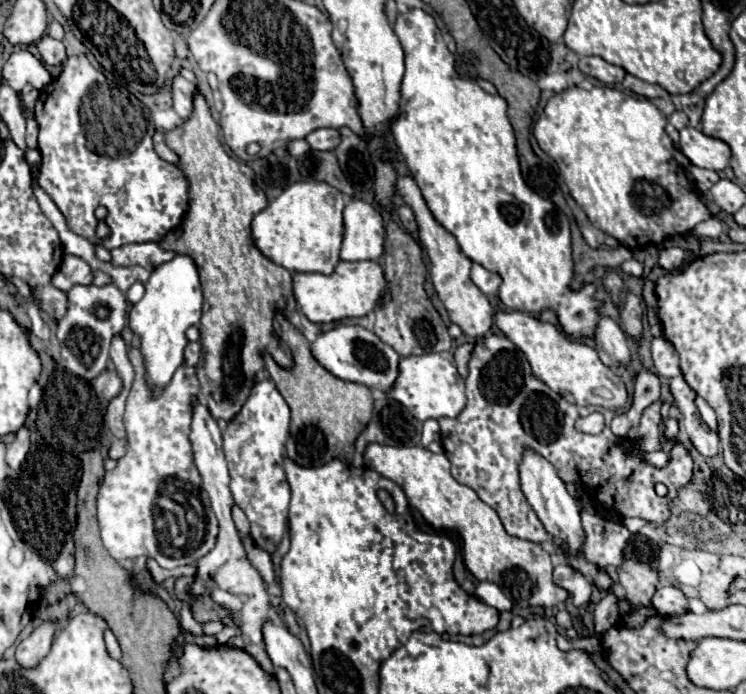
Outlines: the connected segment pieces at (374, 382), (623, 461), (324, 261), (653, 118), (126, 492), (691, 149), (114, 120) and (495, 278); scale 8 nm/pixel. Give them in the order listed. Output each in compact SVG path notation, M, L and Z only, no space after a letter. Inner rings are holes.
M338 325L332 331L320 333L312 343L312 355L338 379L360 383L380 393L388 393L400 373L400 355L392 347L382 343L372 331L360 325Z
M486 335L482 339L476 341L476 349L472 353L470 359L470 373L466 377L466 397L468 397L468 405L466 409L456 417L456 419L440 419L440 429L442 429L442 447L446 451L446 457L452 463L452 477L474 489L476 495L490 505L504 529L520 539L528 539L534 543L544 543L548 539L548 533L544 531L544 525L540 523L538 517L530 517L530 503L524 499L524 493L520 489L520 481L518 481L518 463L522 457L524 447L532 447L534 451L538 451L540 455L544 455L560 473L562 481L574 481L574 483L582 483L588 485L594 493L596 499L610 511L618 513L620 517L640 517L644 521L652 521L652 523L664 523L670 517L668 511L668 503L676 497L676 493L690 481L692 477L692 459L688 455L688 451L684 449L682 443L674 443L672 451L670 451L670 461L666 467L662 469L654 469L652 465L642 461L642 455L630 447L628 441L618 439L612 431L610 431L610 421L614 417L612 411L604 409L604 407L576 407L574 403L568 403L564 397L560 397L556 391L552 391L544 381L536 379L536 375L532 375L532 367L528 363L528 359L524 357L524 353L504 335ZM590 411L600 411L606 419L606 427L600 435L586 435L574 429L574 421L580 415L588 415ZM656 483L664 483L668 487L668 495L660 497L654 491Z
M298 181L284 189L264 211L252 221L252 237L256 247L276 265L290 273L322 273L332 275L340 263L340 247L344 239L344 195L322 181Z
M586 78L582 87L574 86L574 89L566 89L548 99L542 115L534 123L532 133L540 149L558 163L570 195L588 215L590 223L618 239L624 247L638 249L646 245L658 245L678 231L688 233L698 223L712 217L698 195L694 215L694 189L684 173L682 179L678 177L680 165L674 163L672 141L664 131L666 123L666 117L656 105L652 105L650 99L622 93L617 88L594 86Z
M130 349L128 357L136 371L124 413L128 451L122 459L118 459L114 471L106 471L100 485L98 523L102 541L116 561L144 555L156 559L168 569L184 563L196 563L214 547L218 537L218 521L210 507L210 499L200 485L200 473L196 471L188 441L192 399L198 395L196 369L182 365L164 393L158 399L150 399L140 351Z
M694 127L680 131L680 149L694 165L712 171L724 171L730 159L730 147L724 141L708 137Z
M86 55L70 57L64 63L64 71L60 73L60 77L40 91L34 113L40 125L38 151L42 155L38 183L54 199L58 209L64 213L68 227L76 235L88 239L94 245L116 249L128 243L160 243L164 235L168 235L168 231L184 221L184 215L188 213L188 177L184 175L180 165L164 163L164 159L156 155L152 145L152 135L156 129L148 109L144 105L134 107L118 87L110 87L104 73L96 71ZM98 207L106 207L106 225L112 231L112 235L104 241L96 239L94 235L98 225Z
M478 263L472 265L472 281L474 281L474 285L476 285L484 295L494 295L494 293L498 293L498 289L500 289L500 285L502 285L500 275L484 269L484 267L478 265Z

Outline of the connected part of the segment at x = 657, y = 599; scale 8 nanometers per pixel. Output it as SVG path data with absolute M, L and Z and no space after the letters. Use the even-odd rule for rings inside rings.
M658 585L652 605L660 615L680 615L686 613L686 597L680 589L672 585Z

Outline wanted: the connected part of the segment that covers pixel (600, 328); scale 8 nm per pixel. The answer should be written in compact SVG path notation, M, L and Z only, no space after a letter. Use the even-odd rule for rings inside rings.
M604 315L598 317L598 325L594 329L594 343L596 343L596 351L600 359L606 365L618 367L618 365L630 363L630 351L626 345L626 337L614 319L604 317Z

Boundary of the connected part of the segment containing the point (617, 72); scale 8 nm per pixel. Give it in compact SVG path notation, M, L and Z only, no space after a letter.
M580 57L580 71L584 71L586 75L590 75L606 85L622 83L624 75L626 75L626 71L622 67L610 65L600 57Z

